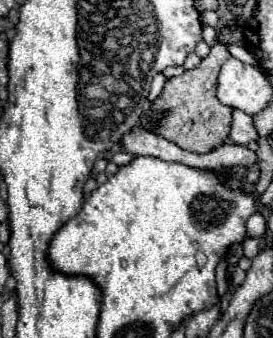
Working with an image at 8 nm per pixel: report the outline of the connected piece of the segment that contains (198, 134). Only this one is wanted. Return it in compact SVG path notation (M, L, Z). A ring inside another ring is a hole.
M237 19L229 21L219 33L217 33L217 43L211 47L209 55L205 59L201 59L199 67L185 71L179 77L173 77L167 81L163 93L159 95L159 99L151 105L149 109L149 129L155 131L157 135L177 143L181 149L193 151L193 153L207 153L219 145L223 145L229 137L231 131L231 117L233 117L233 109L227 105L221 105L221 101L217 99L215 91L217 91L217 75L223 67L223 63L231 57L227 51L227 45L235 43L235 45L247 45L245 37L243 37L243 27L239 25Z

